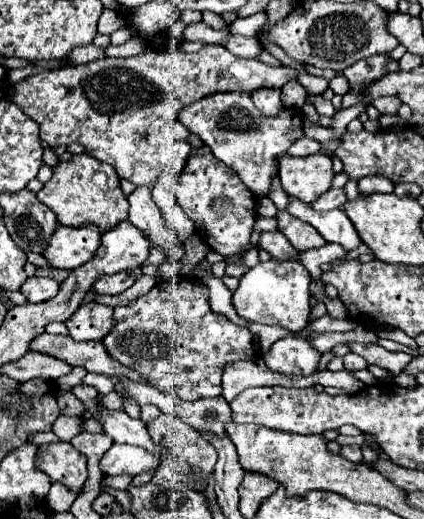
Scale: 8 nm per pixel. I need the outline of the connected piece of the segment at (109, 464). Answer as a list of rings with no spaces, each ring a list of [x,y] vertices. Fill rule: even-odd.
[[[113,443],[111,449],[101,459],[101,471],[107,475],[121,475],[121,473],[139,475],[143,471],[155,471],[155,469],[157,459],[145,449],[133,445]]]

